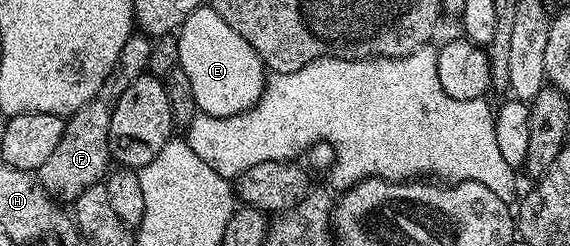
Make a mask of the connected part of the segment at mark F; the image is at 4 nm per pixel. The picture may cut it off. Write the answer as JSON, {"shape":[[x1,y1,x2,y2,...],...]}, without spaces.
{"shape":[[141,32,131,34,120,52,114,71,104,80,97,96,88,100,84,108,69,115,64,136,60,136,60,144,56,144,56,152,52,152,52,156,48,156,48,160,44,160,44,164,36,171,42,187,55,199,66,204,73,203,80,192,84,192,84,188,97,186,107,177,108,167,112,162,108,148,108,128,112,124,112,112,116,109,116,100,120,100,120,92,124,92,124,88,128,88,128,84,132,84,132,80,136,80,136,76,147,69,151,43,151,39]]}

